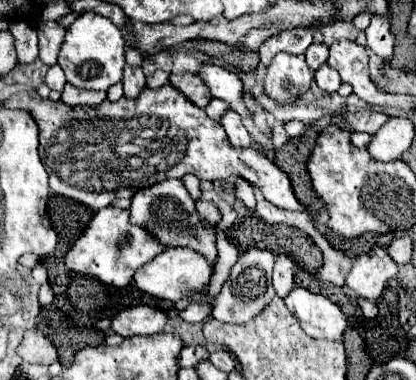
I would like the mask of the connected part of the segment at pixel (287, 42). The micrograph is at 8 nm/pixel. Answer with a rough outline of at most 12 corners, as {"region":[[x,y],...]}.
{"region":[[296,27],[266,39],[258,55],[270,65],[276,53],[304,55],[312,29]]}

